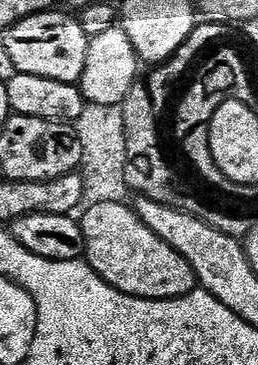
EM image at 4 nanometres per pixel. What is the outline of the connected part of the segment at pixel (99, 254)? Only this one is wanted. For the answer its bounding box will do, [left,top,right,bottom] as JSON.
[81,203,196,300]

